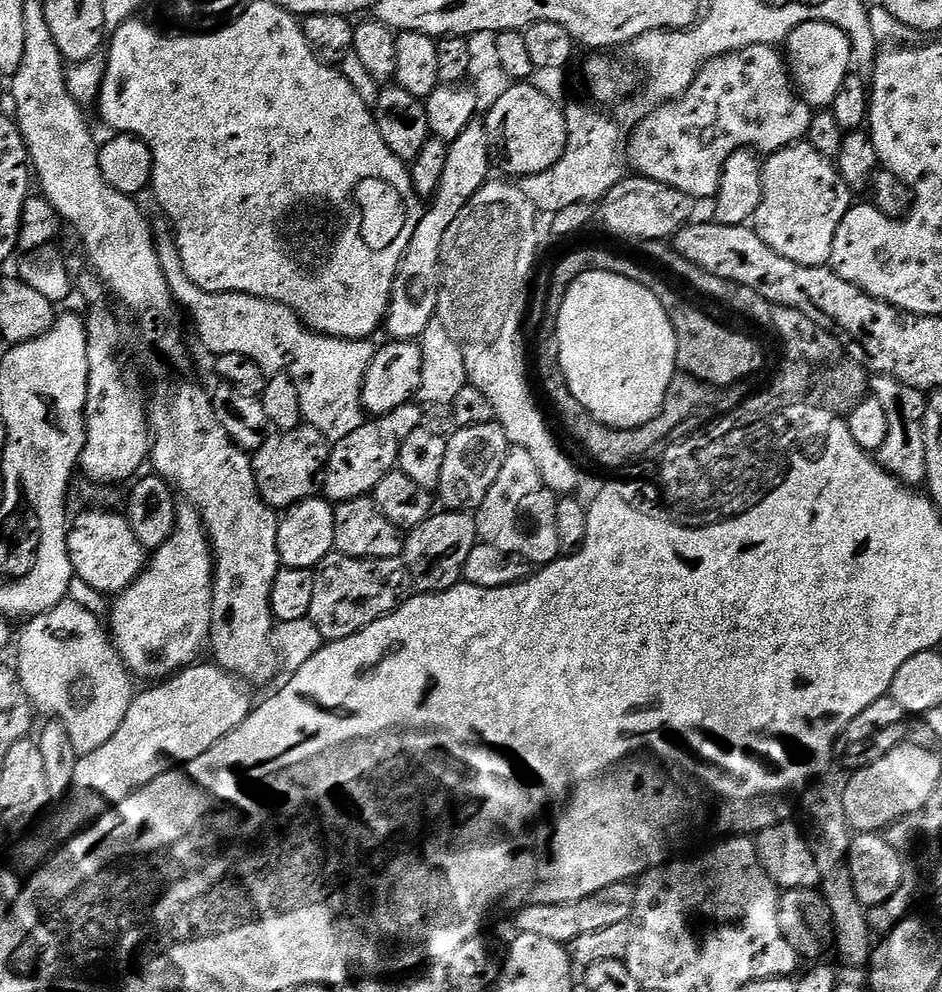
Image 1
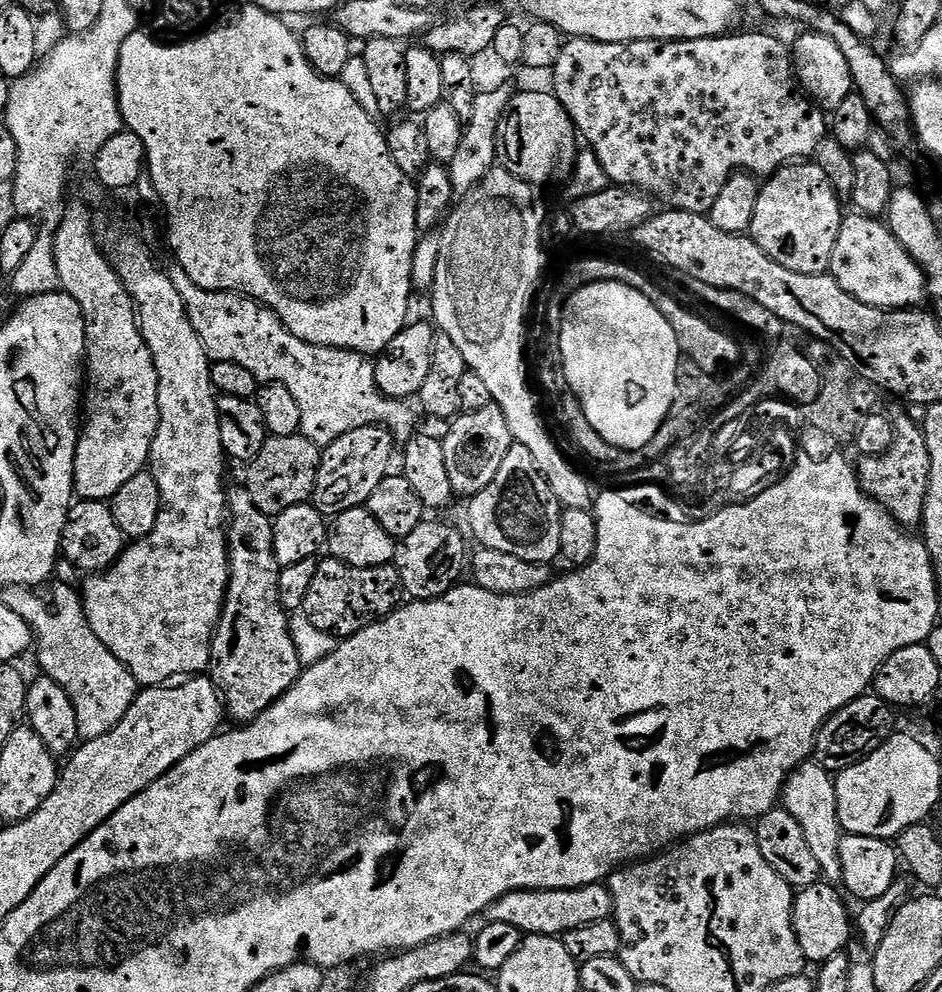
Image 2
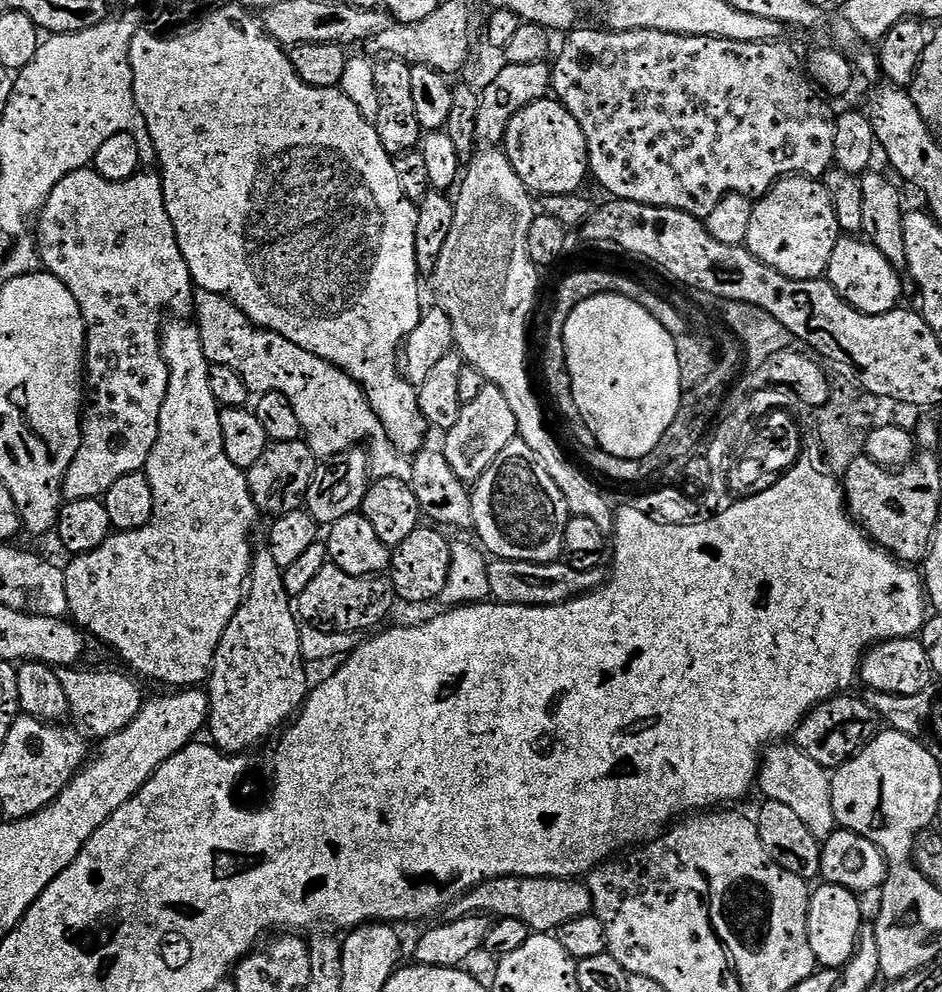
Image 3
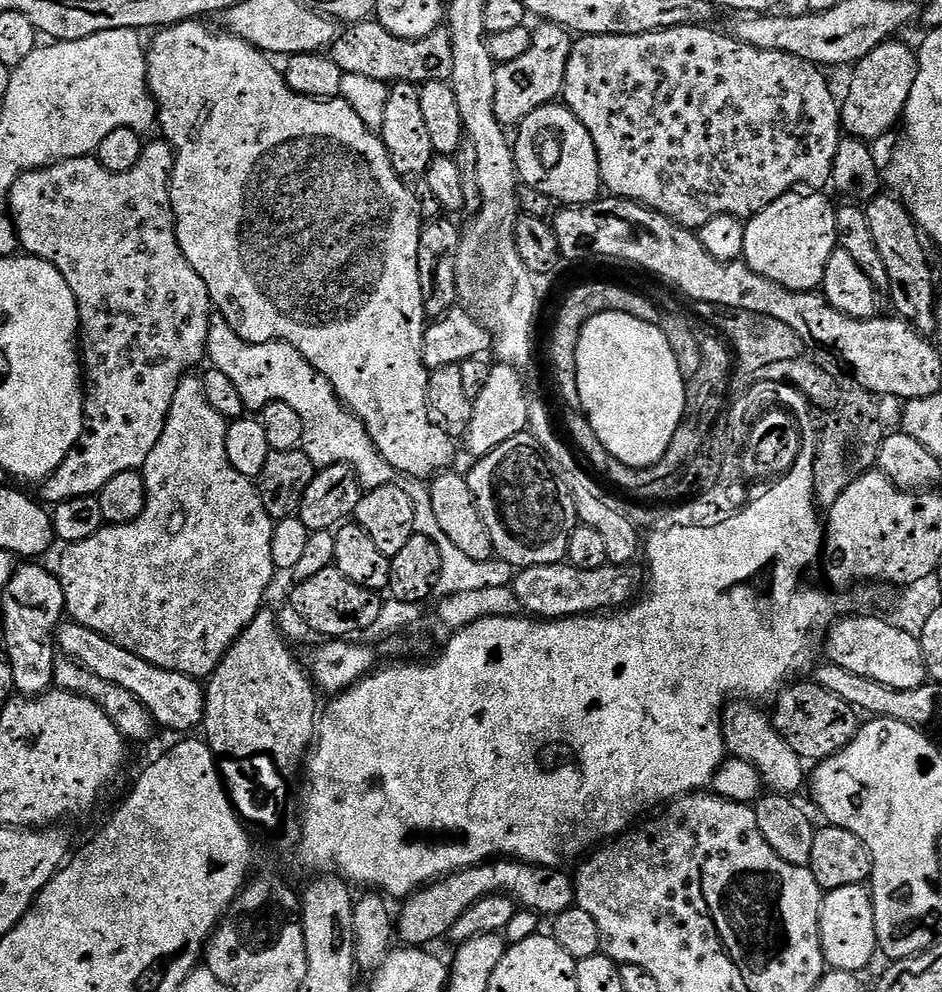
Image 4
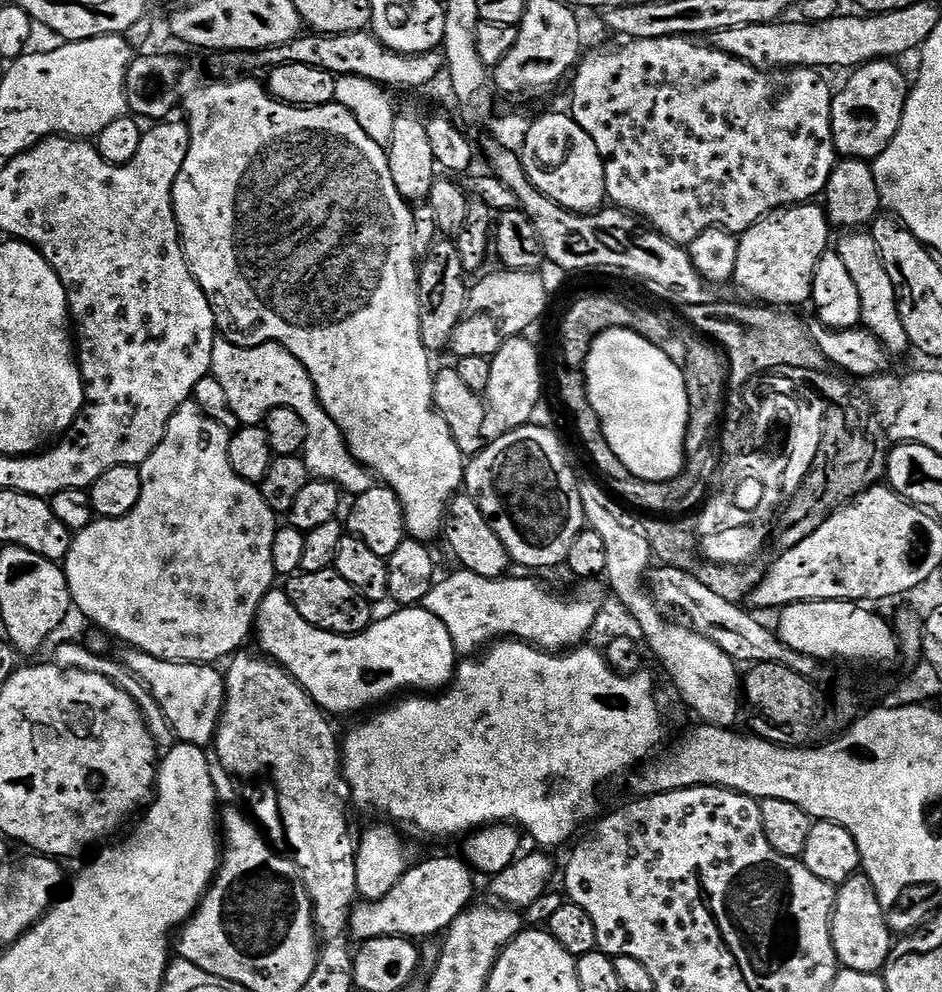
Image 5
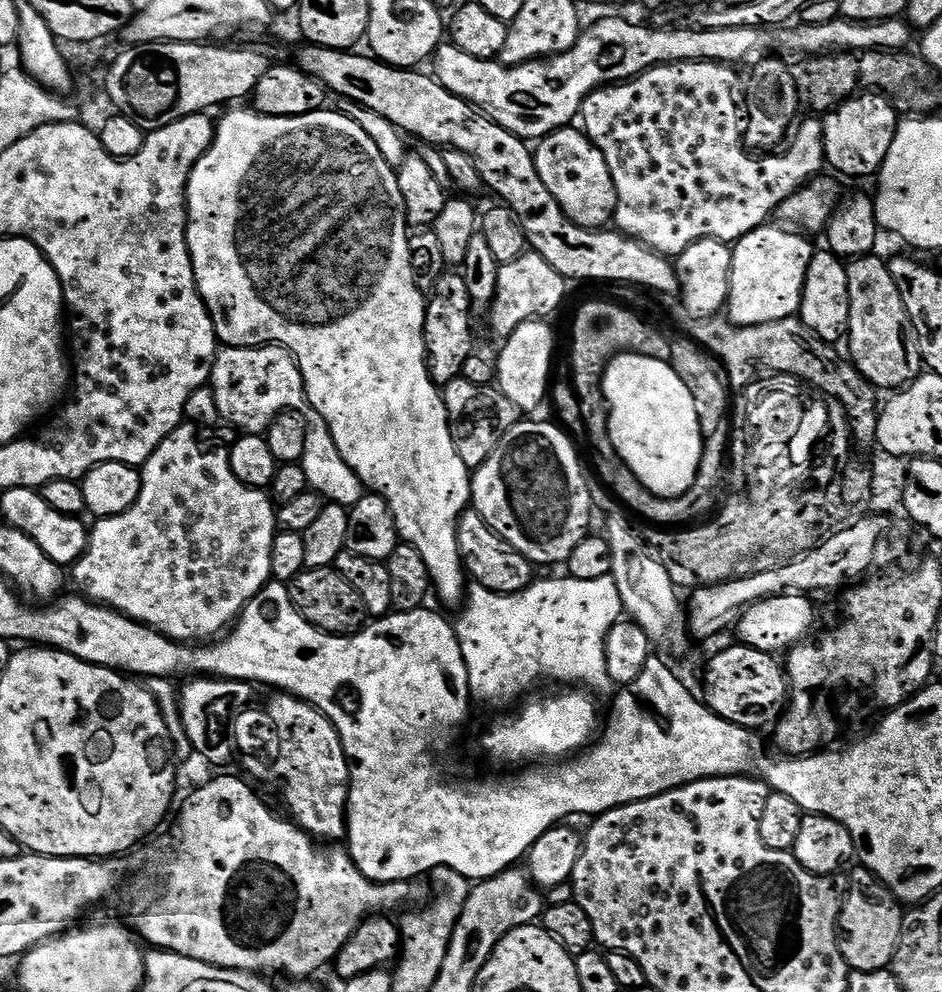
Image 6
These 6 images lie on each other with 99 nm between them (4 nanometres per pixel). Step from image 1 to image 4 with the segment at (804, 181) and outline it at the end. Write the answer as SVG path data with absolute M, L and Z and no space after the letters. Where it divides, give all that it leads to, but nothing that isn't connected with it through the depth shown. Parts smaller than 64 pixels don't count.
M793 190L782 198L770 202L766 210L751 217L745 223L746 242L744 243L744 263L756 274L762 274L769 282L778 282L786 290L795 292L814 292L824 283L826 262L830 262L830 254L836 249L836 210L837 205L831 204L819 191Z

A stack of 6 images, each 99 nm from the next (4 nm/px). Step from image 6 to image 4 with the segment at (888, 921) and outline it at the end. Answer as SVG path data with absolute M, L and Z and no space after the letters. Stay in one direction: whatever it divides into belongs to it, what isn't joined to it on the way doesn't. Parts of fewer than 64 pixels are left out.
M864 884L854 886L838 886L829 888L824 892L824 901L820 911L820 937L822 938L822 950L824 951L824 963L834 972L863 973L863 968L872 964L872 959L878 956L880 943L878 942L878 930L874 922L874 902L871 891Z

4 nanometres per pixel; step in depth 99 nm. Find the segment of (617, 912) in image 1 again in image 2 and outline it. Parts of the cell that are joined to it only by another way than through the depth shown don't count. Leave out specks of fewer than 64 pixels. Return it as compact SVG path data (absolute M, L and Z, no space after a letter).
M607 883L587 884L562 890L514 890L498 898L482 913L489 924L507 922L524 936L563 938L570 930L590 922L602 922L612 915L612 899Z

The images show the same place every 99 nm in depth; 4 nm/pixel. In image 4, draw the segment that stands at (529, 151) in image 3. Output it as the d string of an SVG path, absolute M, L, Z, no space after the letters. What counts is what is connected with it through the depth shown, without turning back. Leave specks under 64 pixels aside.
M560 102L542 106L521 120L515 132L516 174L524 186L548 195L560 206L583 206L601 199L600 163L594 138L567 106Z

